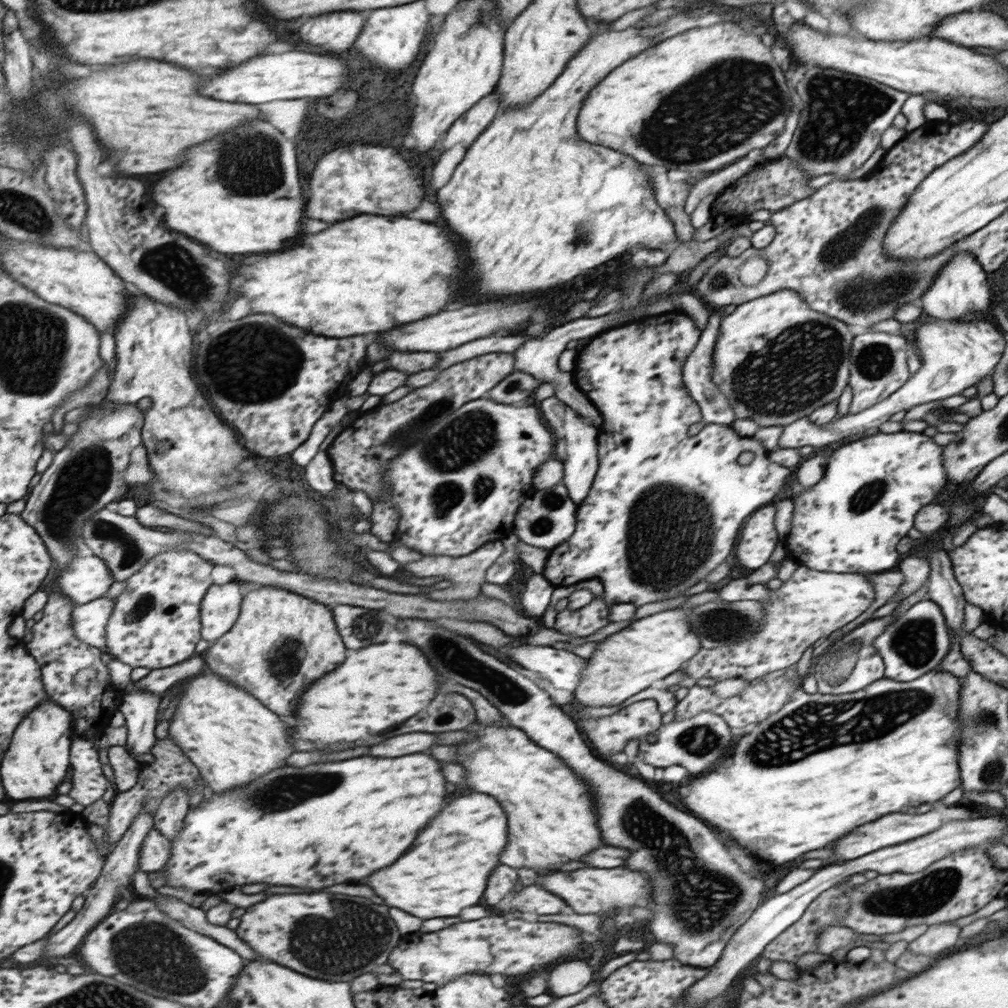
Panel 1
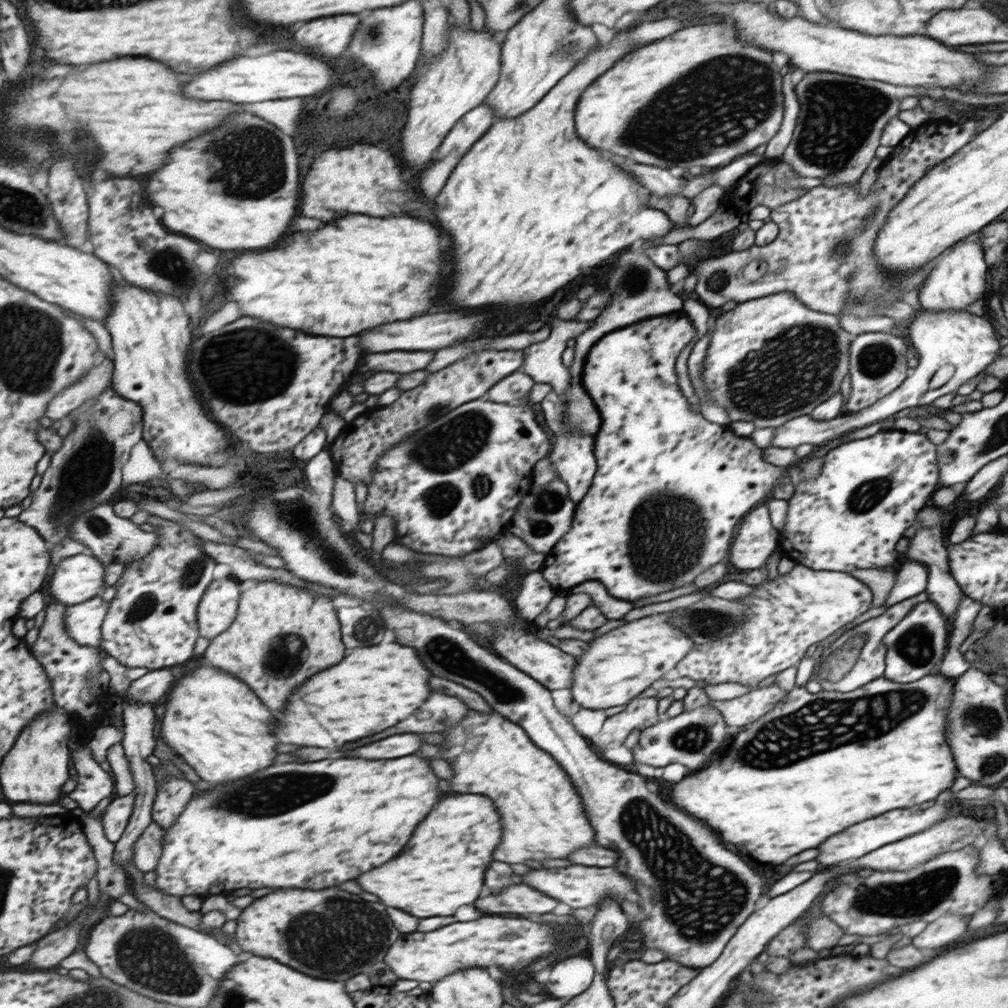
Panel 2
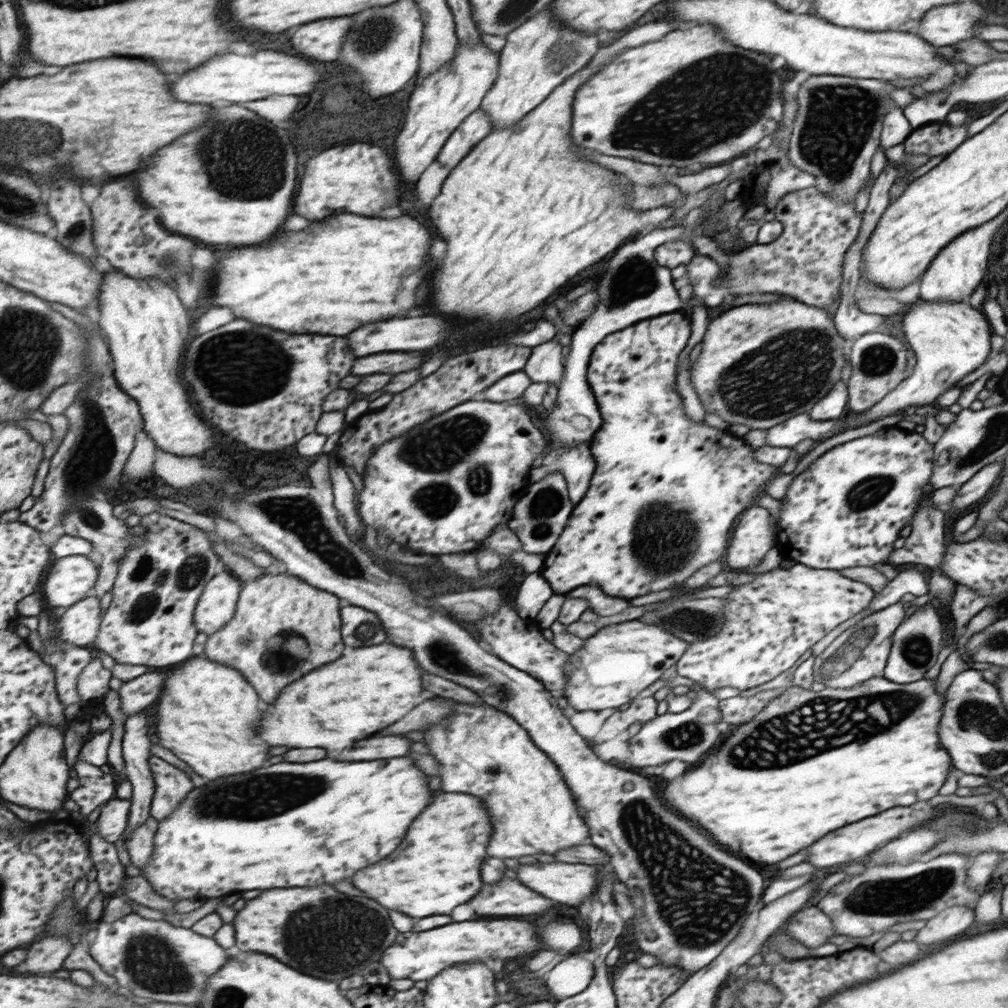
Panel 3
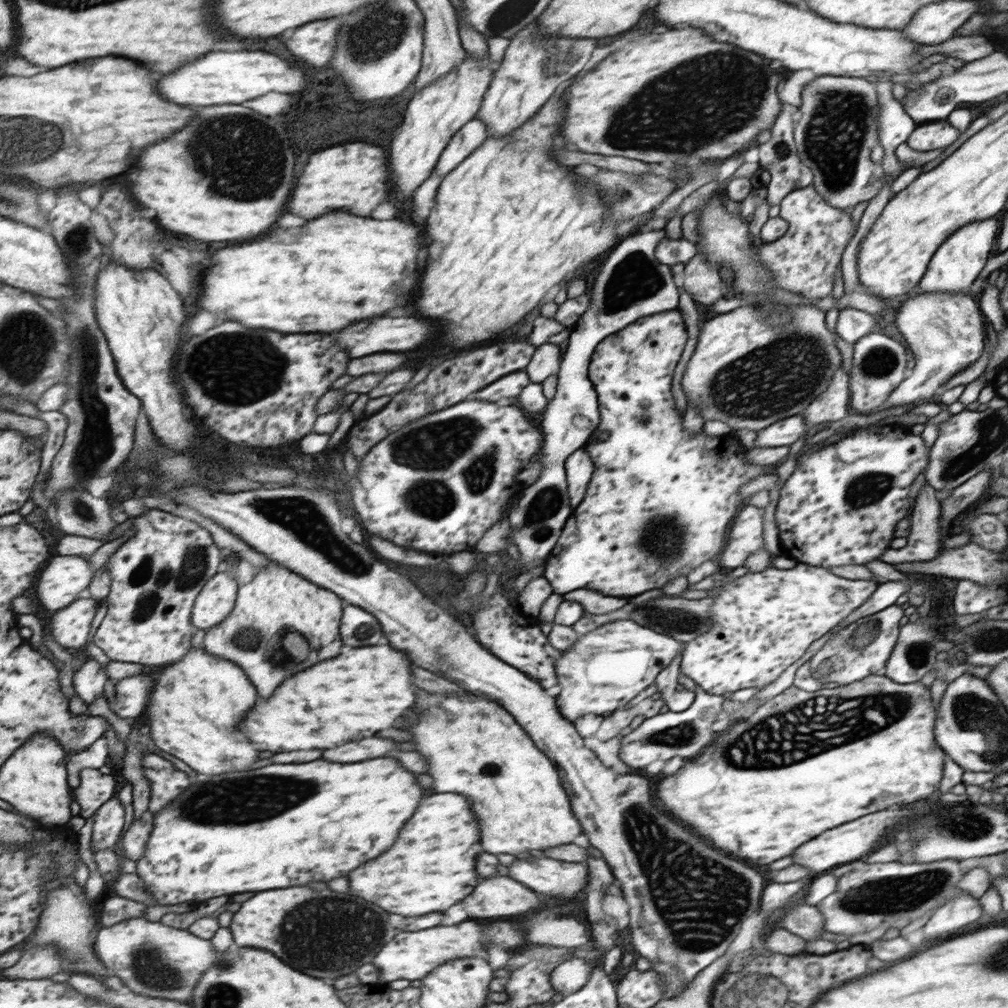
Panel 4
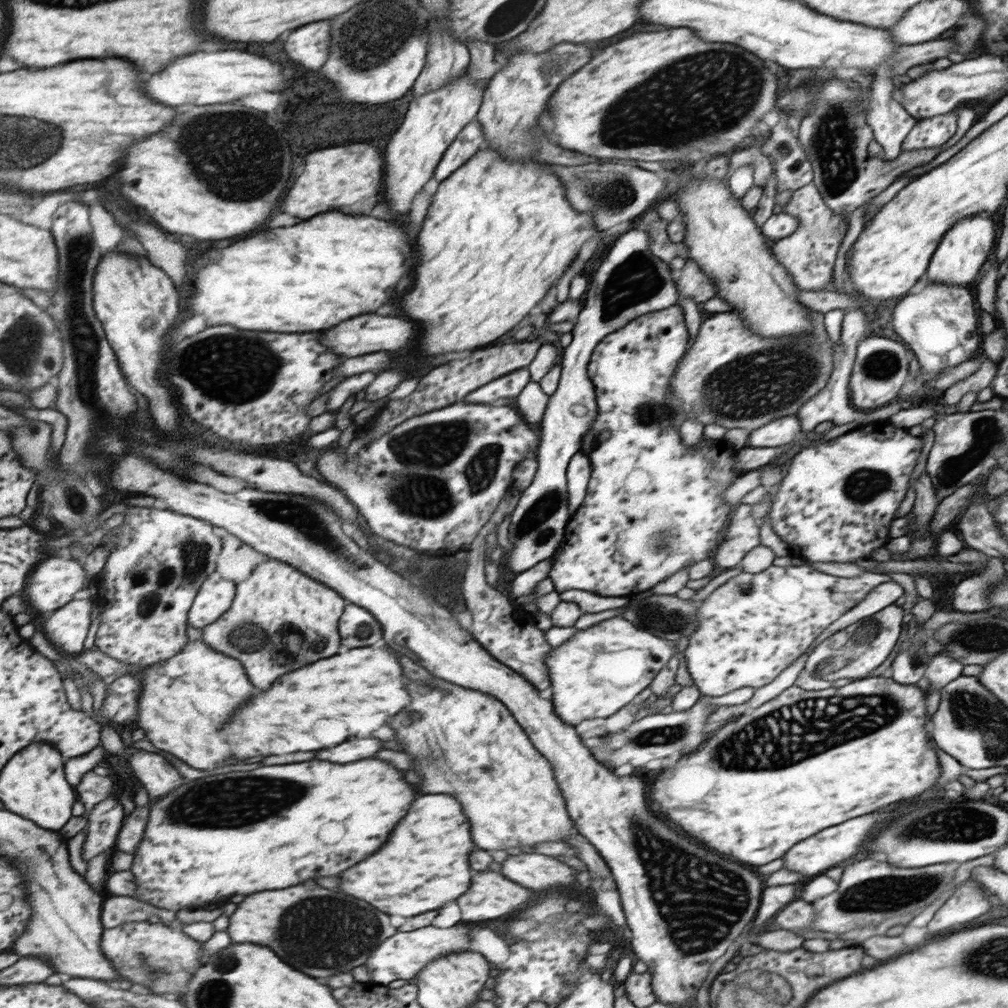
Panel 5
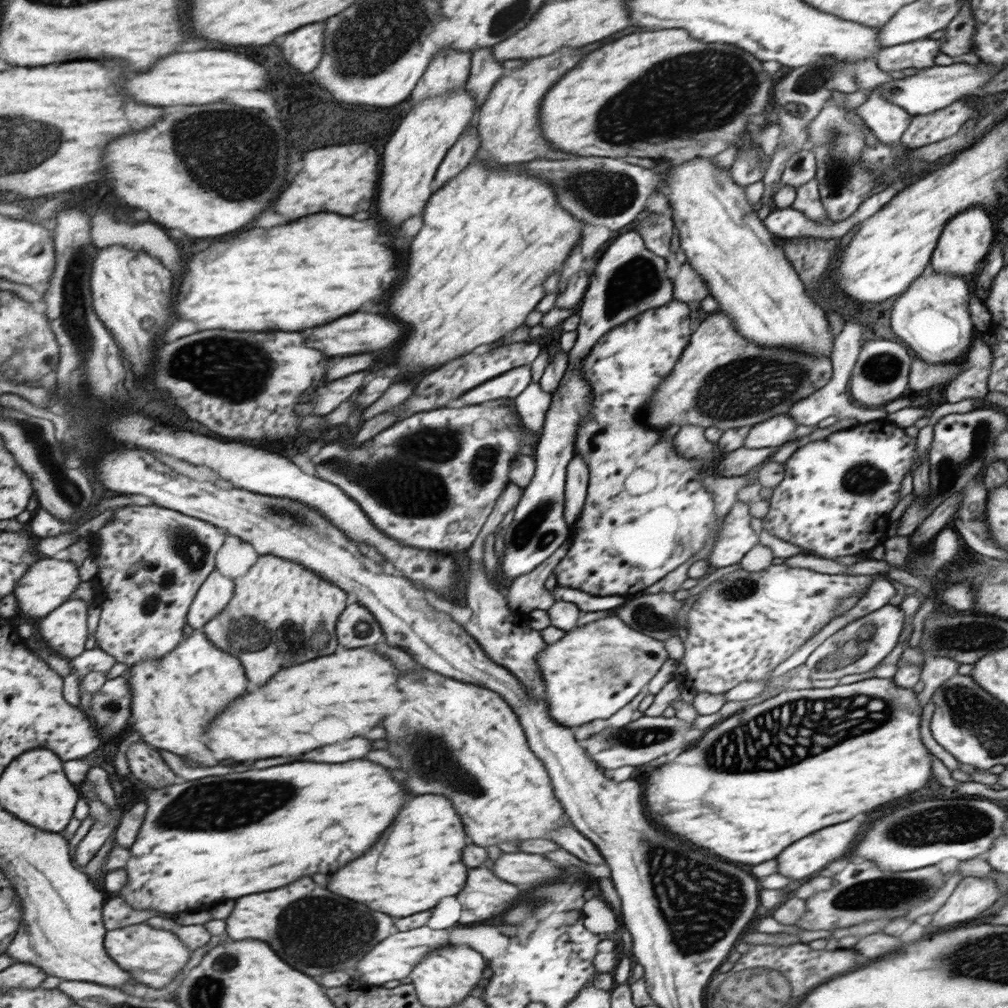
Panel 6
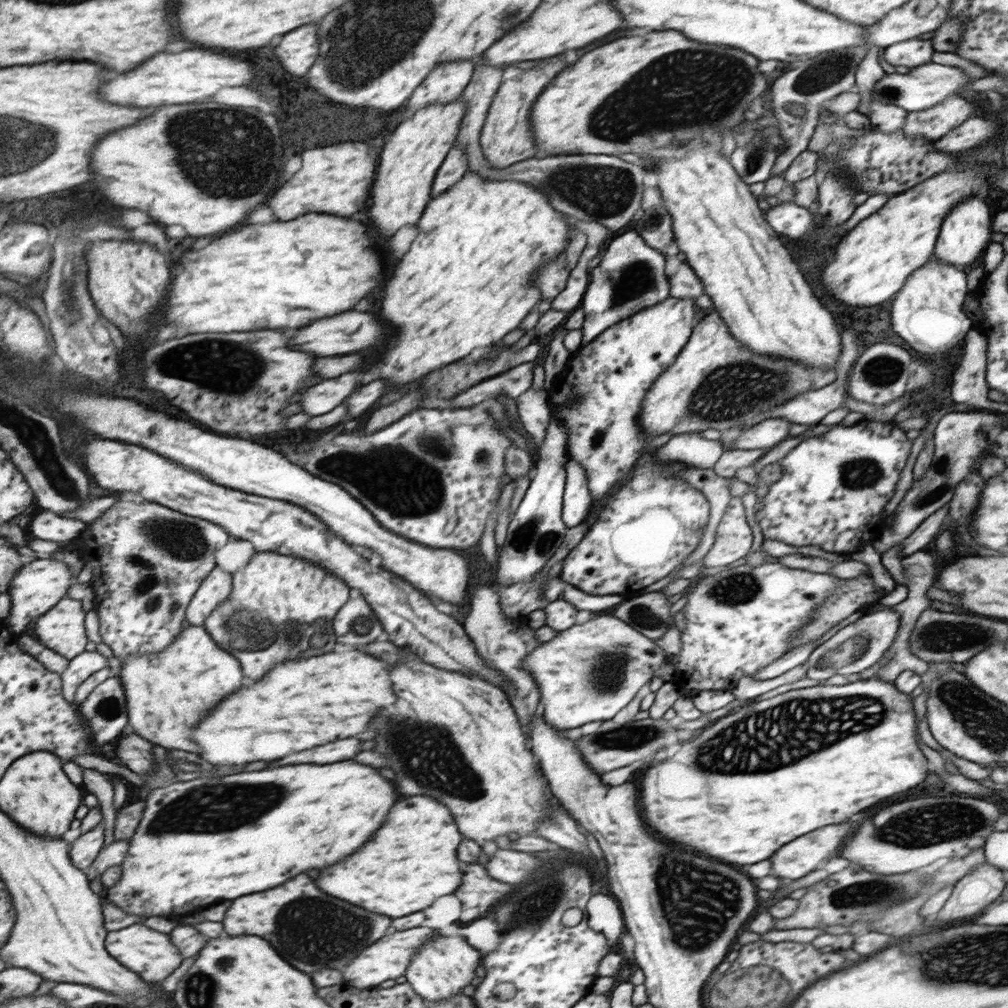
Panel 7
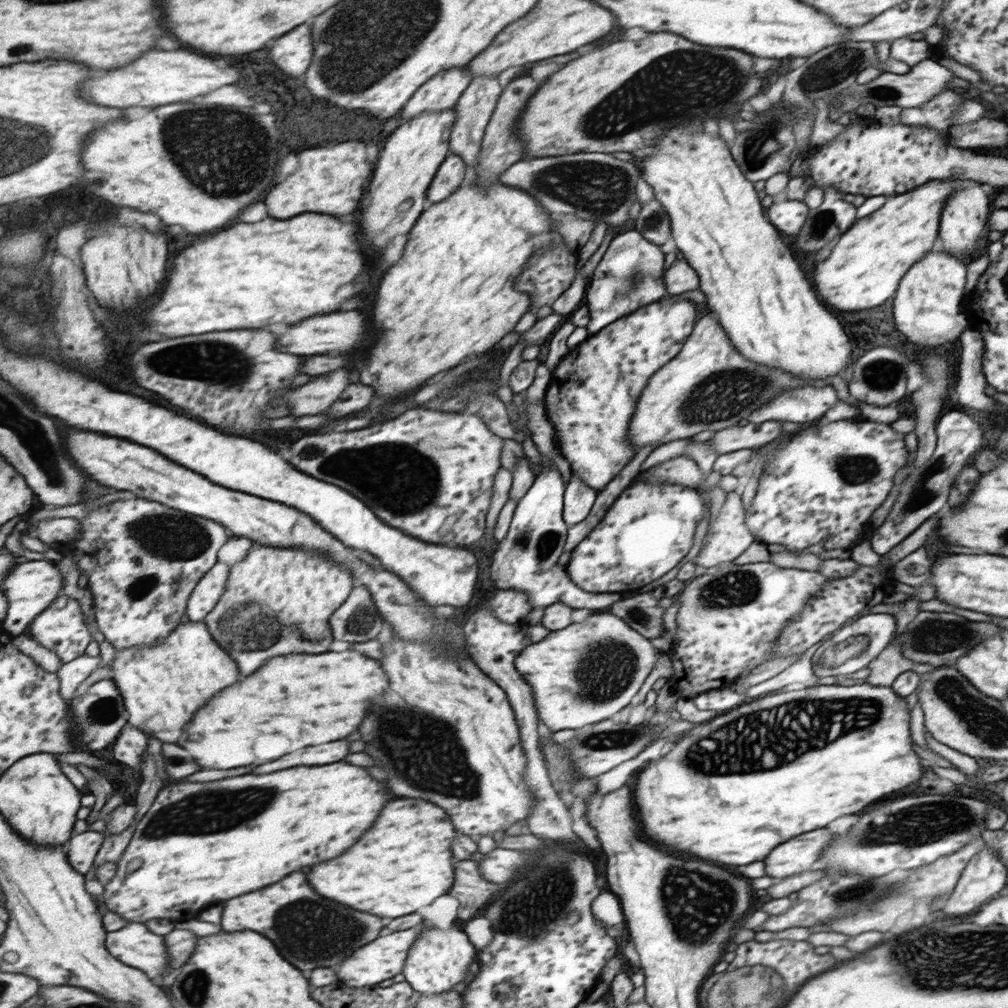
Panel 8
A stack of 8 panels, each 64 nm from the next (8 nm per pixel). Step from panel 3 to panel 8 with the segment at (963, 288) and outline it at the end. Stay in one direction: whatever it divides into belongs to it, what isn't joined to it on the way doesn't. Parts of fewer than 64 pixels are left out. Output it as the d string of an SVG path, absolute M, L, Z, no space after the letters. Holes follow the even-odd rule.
M963 184L963 188L957 187L956 192L949 196L940 217L939 226L943 251L965 261L970 260L969 258L963 258L963 256L969 256L973 252L973 248L975 248L973 240L977 240L983 234L983 222L987 222L987 212L989 212L989 208L987 208L989 202L985 202L985 200L987 200L987 194L983 192L983 188L979 184L971 184L971 186Z

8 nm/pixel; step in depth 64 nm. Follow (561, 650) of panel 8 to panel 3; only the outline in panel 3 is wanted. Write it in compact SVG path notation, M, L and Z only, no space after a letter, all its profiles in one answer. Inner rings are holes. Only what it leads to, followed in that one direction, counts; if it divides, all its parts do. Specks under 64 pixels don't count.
M637 620L605 626L587 640L583 640L579 650L567 657L567 662L563 664L563 674L565 674L563 698L567 700L567 706L573 712L617 710L618 706L630 702L641 690L647 688L651 682L655 682L666 669L675 665L688 646L688 642L673 635L672 632L663 632L653 624L641 624Z

